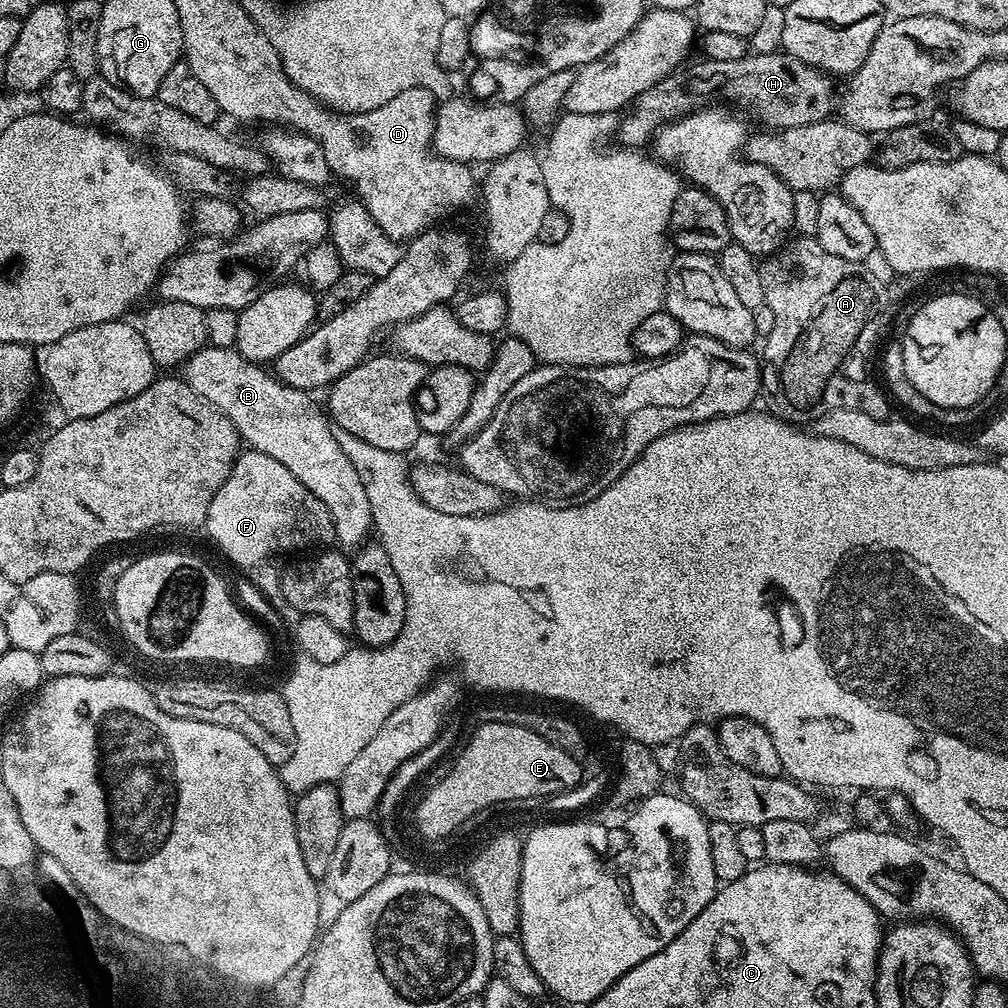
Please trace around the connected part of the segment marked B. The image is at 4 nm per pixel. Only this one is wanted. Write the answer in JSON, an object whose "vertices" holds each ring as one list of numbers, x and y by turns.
{"vertices":[[205,346,183,361,183,368,182,379,198,394,202,394,206,402,210,402,234,422,236,432,253,451,269,454,270,458,282,463,282,466,290,470,310,490,312,496,318,498,332,518,333,535,342,544,340,546,343,549,355,549,367,539,366,534,370,534,372,530,372,515,364,483,358,478,348,456,336,442,331,421,325,411,309,397,311,395,305,389,283,383,271,371,266,372,265,367,246,359,235,348]]}

